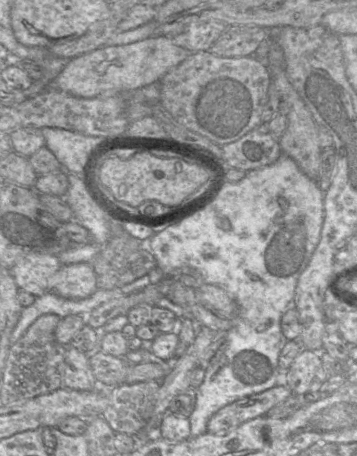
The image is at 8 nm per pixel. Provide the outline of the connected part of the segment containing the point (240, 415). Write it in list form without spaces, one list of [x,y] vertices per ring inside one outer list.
[[[280,380],[268,390],[244,397],[218,410],[208,421],[207,432],[225,434],[249,420],[266,415],[292,394],[289,387]]]

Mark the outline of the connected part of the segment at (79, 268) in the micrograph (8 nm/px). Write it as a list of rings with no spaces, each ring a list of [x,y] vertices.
[[[91,263],[62,265],[51,279],[51,291],[68,299],[84,299],[97,290],[97,277]]]

